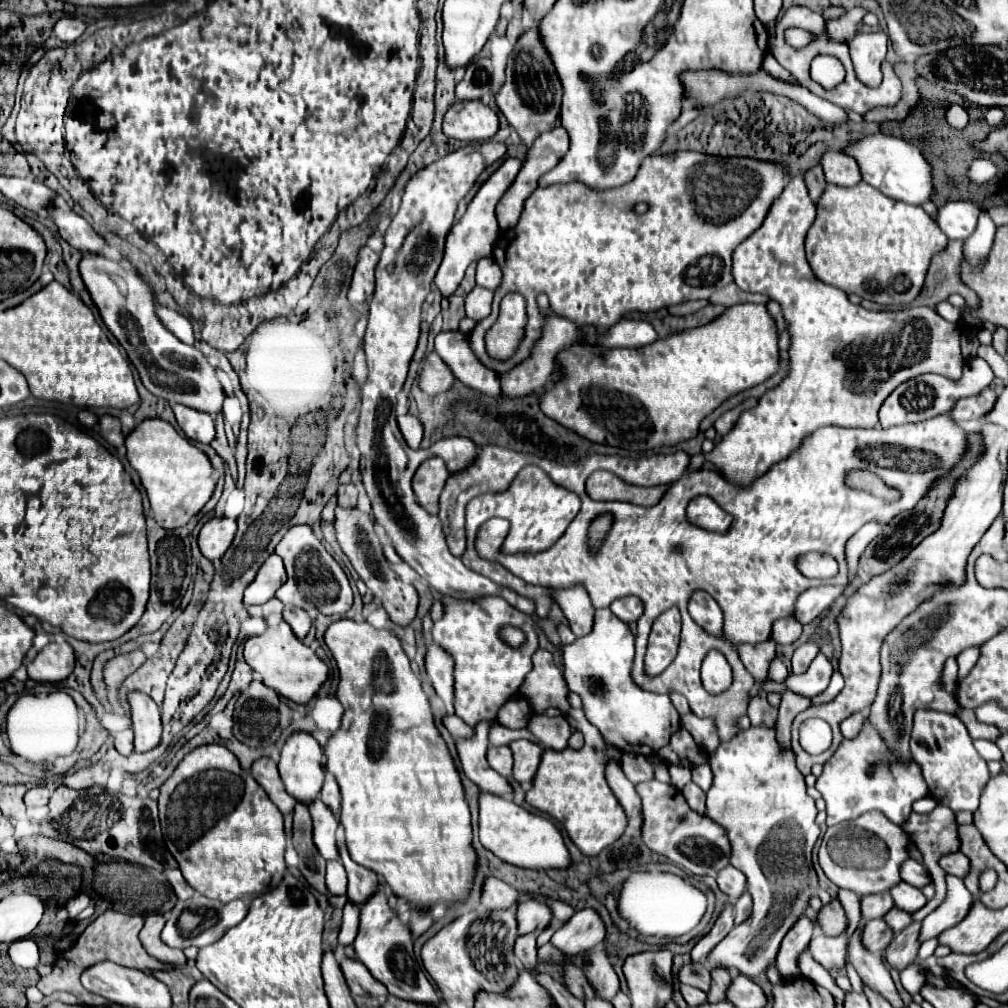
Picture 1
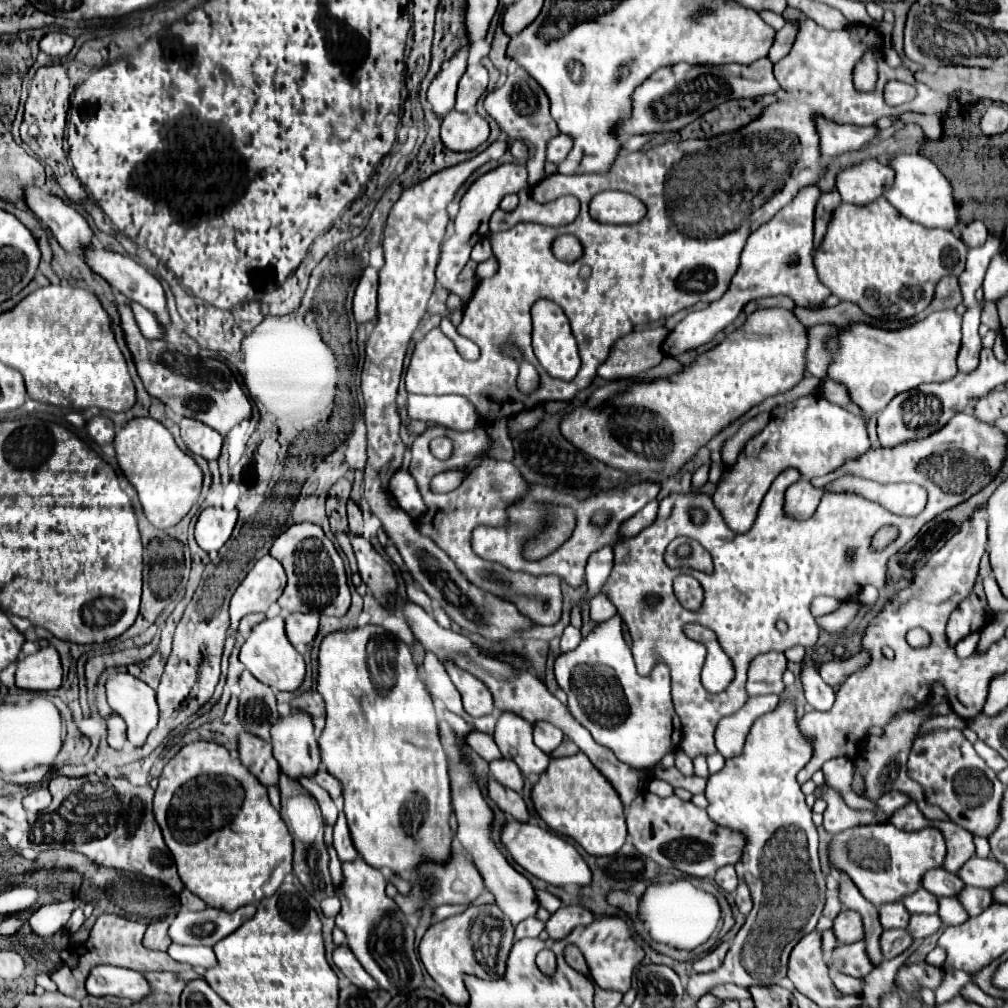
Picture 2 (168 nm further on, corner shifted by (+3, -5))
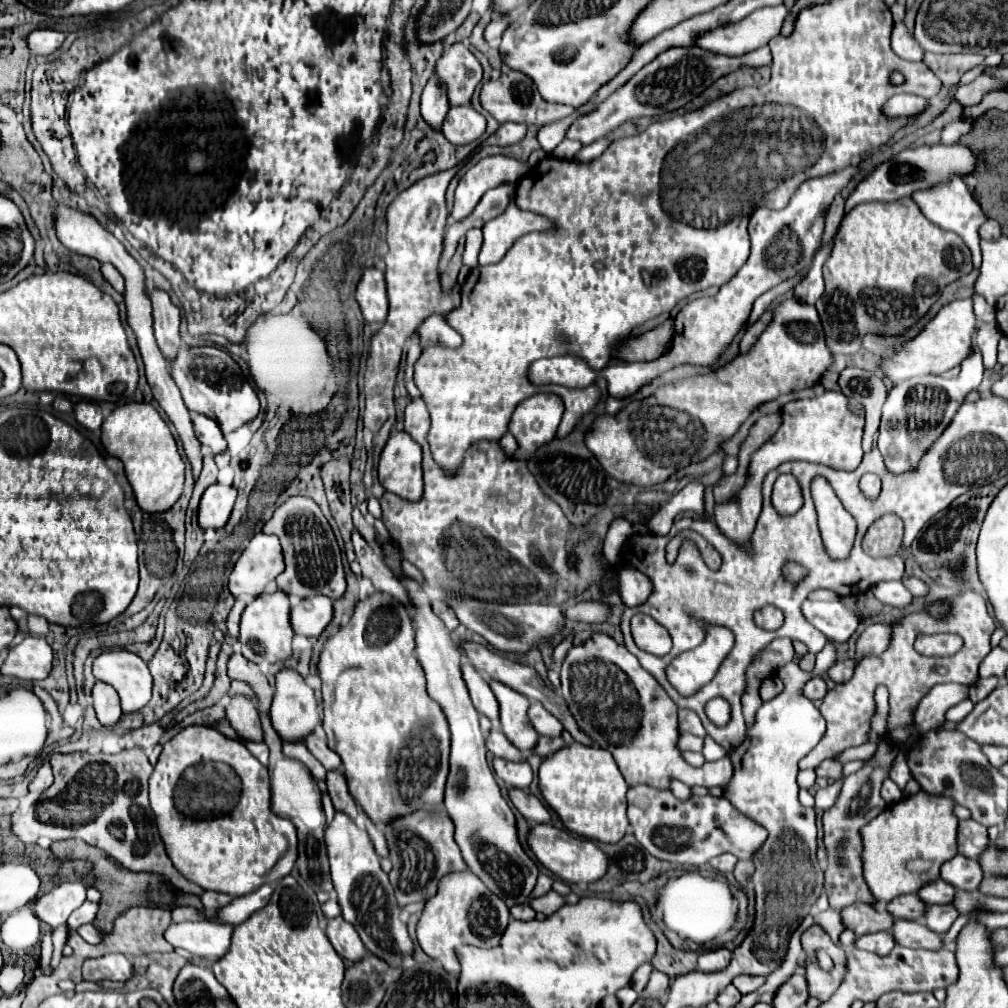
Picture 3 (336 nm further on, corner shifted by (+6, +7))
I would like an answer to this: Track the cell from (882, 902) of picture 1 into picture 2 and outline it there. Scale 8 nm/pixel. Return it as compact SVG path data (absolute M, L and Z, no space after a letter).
M901 902L883 904L879 908L879 922L885 930L889 930L889 928L907 928L907 920L909 920L909 912L905 910L905 906Z

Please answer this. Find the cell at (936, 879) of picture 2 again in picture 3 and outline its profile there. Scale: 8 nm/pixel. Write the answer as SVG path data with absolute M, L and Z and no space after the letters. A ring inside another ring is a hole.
M962 854L948 860L942 866L940 874L942 874L942 880L952 884L956 890L964 890L964 892L978 890L980 882L984 880L984 870L980 868L980 862L972 860L972 858L964 858ZM970 884L974 884L974 886L970 886Z

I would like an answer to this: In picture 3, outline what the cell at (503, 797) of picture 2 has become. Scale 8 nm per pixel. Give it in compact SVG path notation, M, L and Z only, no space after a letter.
M510 790L510 798L516 806L516 810L532 824L550 824L552 816L548 812L548 808L534 796L534 794L526 794L522 790Z

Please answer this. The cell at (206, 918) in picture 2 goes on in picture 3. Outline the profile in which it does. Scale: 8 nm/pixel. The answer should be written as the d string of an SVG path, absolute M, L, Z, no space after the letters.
M264 884L260 890L256 890L254 894L246 894L244 898L236 898L232 900L232 904L224 906L222 910L216 912L218 918L214 918L216 922L228 922L228 924L242 924L246 918L250 918L256 910L264 908L268 904L268 898L272 896L272 886Z

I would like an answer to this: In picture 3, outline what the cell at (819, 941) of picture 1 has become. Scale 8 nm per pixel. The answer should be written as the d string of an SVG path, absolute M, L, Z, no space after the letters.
M876 932L876 934L866 934L866 936L860 936L856 940L856 946L862 948L862 950L868 950L868 952L874 952L874 954L890 954L890 950L896 946L894 938L890 932Z

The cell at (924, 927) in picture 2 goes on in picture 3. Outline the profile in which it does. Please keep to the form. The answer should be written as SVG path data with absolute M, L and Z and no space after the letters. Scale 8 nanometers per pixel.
M946 904L946 906L928 906L928 910L926 910L928 928L938 932L938 934L946 934L958 916L960 916L960 912L952 904Z

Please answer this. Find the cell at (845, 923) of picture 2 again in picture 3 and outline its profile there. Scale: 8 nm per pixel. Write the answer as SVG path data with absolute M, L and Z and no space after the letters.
M856 902L844 908L840 914L842 914L844 926L854 930L858 936L880 932L880 930L892 930L894 926L894 918L886 914L886 910L878 912L874 906L864 902Z

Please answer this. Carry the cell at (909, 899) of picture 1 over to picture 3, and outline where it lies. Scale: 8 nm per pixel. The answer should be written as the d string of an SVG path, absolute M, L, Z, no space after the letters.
M938 880L938 882L932 882L930 886L924 886L924 890L920 890L918 896L924 898L928 906L930 904L950 904L956 896L956 888L944 880Z

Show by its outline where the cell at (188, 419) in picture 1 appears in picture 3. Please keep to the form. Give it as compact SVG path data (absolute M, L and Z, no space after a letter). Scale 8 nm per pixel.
M196 416L194 418L194 430L196 430L196 438L208 446L214 454L222 454L226 450L226 440L218 428L218 424L208 418L208 416Z

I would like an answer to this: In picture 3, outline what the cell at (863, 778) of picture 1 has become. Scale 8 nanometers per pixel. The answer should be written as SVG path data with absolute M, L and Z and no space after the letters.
M890 778L883 782L880 793L888 804L894 804L894 802L898 802L902 798L902 790Z

